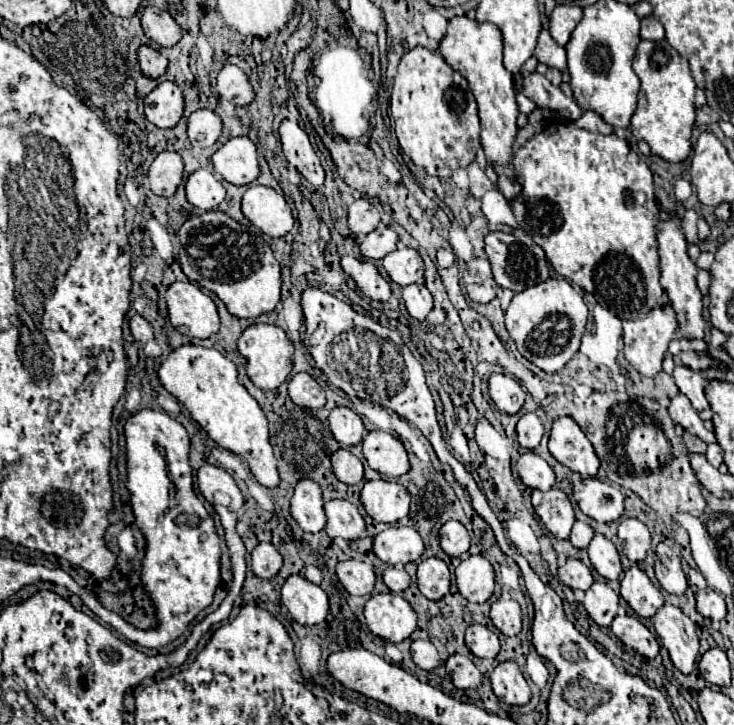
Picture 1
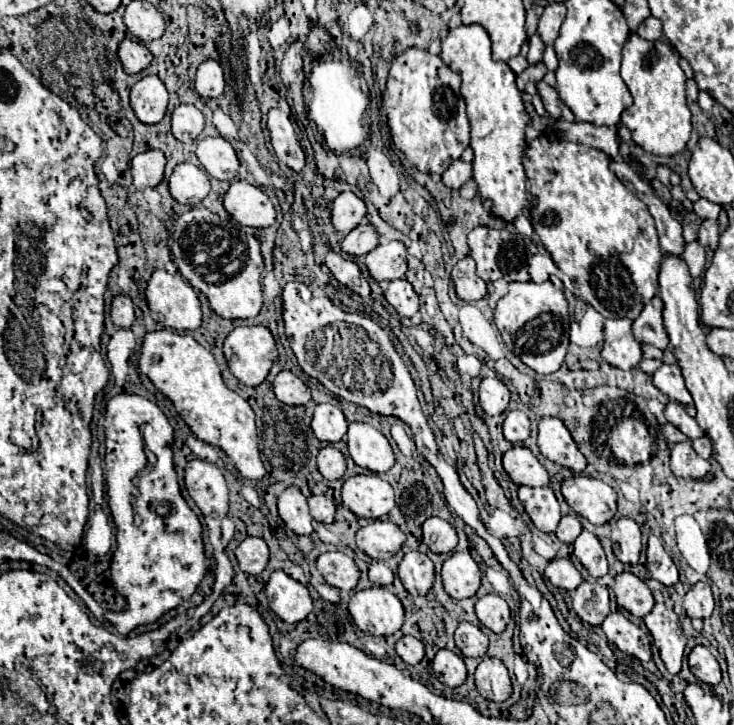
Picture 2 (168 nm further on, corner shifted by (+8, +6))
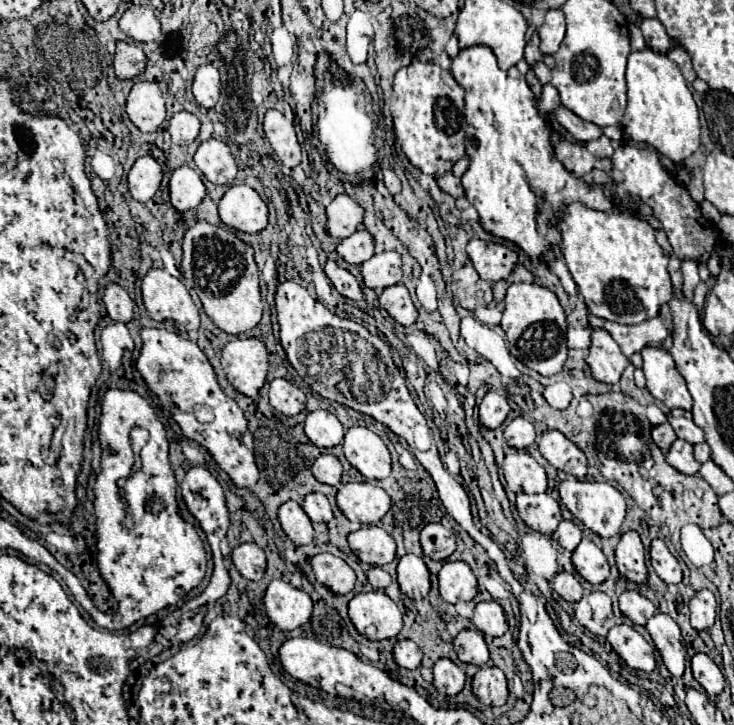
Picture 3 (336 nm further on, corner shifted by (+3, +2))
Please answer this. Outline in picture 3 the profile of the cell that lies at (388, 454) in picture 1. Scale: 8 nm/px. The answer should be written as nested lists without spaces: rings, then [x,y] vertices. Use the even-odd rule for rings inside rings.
[[[349,428],[343,440],[345,458],[367,480],[383,480],[391,472],[391,454],[385,442],[369,428]]]

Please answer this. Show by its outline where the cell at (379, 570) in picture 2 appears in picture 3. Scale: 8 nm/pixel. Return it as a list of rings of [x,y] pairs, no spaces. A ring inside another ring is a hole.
[[[371,568],[367,572],[367,580],[371,582],[371,586],[375,588],[387,588],[391,584],[391,576],[389,572],[385,572],[383,568]]]

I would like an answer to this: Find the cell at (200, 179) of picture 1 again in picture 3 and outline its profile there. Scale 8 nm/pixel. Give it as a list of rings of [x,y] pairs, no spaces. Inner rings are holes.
[[[189,166],[173,170],[173,176],[169,180],[169,192],[171,192],[171,204],[179,212],[193,210],[195,206],[201,204],[201,200],[207,194],[201,176]]]

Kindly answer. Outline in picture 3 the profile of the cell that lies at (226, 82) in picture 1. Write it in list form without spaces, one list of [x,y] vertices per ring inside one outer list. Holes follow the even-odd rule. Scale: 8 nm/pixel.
[[[211,64],[201,66],[195,74],[193,80],[193,94],[195,100],[203,106],[203,108],[213,108],[219,100],[219,90],[221,90],[221,78],[219,78],[219,70]]]

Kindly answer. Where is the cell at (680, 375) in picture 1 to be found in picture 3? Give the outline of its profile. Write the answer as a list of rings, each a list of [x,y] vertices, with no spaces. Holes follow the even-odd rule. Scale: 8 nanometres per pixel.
[[[643,348],[643,372],[647,378],[647,390],[667,404],[669,408],[691,410],[691,394],[683,376],[677,372],[669,352],[657,348]]]

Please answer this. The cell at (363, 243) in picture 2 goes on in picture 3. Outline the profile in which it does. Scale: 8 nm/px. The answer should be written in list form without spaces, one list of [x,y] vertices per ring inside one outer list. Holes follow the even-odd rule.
[[[359,228],[353,236],[341,240],[337,244],[337,254],[341,254],[341,258],[347,264],[359,266],[359,264],[363,264],[365,260],[369,260],[375,254],[373,236],[365,228]]]

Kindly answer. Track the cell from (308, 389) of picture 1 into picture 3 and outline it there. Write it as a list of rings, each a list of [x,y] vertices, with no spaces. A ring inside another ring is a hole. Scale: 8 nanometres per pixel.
[[[275,378],[269,384],[269,402],[275,410],[283,412],[285,416],[293,416],[305,410],[307,398],[305,392],[301,392],[291,380]]]

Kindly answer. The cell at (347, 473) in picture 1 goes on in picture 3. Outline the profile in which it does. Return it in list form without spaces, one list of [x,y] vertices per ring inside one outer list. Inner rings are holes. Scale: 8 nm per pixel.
[[[321,454],[315,464],[313,464],[313,476],[323,482],[323,484],[331,484],[331,486],[339,486],[341,484],[341,474],[343,474],[343,466],[341,462],[331,456],[331,454]]]

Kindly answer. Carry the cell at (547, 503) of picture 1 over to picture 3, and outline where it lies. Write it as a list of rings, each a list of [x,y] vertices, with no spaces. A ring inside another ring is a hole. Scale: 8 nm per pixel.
[[[517,494],[517,510],[523,522],[541,534],[553,534],[563,520],[559,502],[549,494]]]

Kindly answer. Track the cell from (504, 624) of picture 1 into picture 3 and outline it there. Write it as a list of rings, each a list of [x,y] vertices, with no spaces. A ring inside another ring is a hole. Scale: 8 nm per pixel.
[[[495,600],[491,602],[479,602],[475,606],[475,616],[471,620],[483,634],[489,636],[503,636],[507,632],[507,618],[505,612],[501,608],[501,604],[497,604]]]

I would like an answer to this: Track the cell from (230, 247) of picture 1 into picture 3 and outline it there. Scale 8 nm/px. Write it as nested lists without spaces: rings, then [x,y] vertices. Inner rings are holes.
[[[205,220],[189,226],[183,238],[183,262],[179,270],[185,276],[185,284],[197,292],[207,316],[229,334],[243,334],[261,322],[263,304],[253,254],[253,248],[239,240],[235,230]]]

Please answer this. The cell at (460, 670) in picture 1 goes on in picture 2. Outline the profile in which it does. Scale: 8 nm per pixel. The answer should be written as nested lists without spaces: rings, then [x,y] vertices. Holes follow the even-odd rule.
[[[438,650],[432,660],[432,670],[436,678],[450,688],[456,688],[466,680],[466,666],[462,658],[450,650]]]

